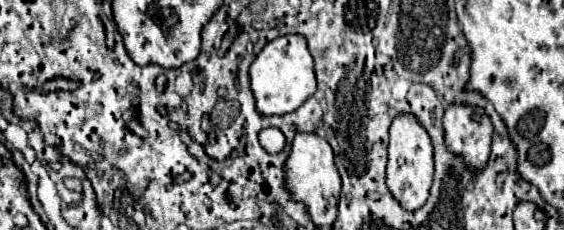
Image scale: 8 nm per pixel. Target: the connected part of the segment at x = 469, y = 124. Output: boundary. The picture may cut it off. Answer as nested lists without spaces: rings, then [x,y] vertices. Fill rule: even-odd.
[[[449,104],[443,116],[445,142],[455,154],[461,154],[471,170],[481,170],[491,152],[491,118],[481,106]]]

